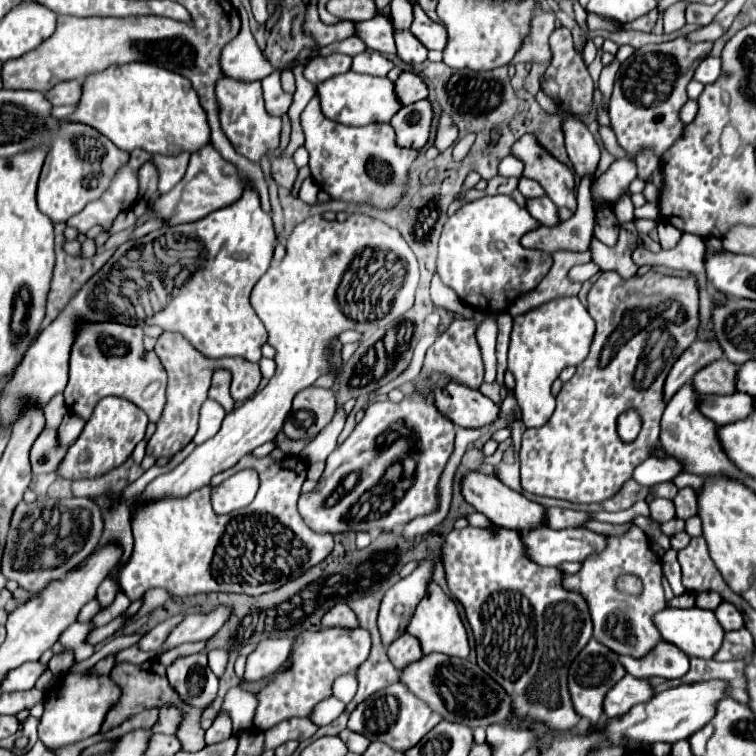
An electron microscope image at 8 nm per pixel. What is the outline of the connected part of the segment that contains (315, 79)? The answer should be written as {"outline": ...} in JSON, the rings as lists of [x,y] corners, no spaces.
{"outline":[[[330,55],[330,57],[314,57],[306,67],[304,67],[304,77],[316,85],[328,77],[334,77],[334,75],[340,75],[340,73],[346,73],[350,71],[350,63],[352,63],[352,57],[348,55]]]}

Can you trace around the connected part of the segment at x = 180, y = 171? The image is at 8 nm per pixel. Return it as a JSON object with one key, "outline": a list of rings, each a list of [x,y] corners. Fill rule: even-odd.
{"outline":[[[180,153],[180,155],[154,155],[152,161],[160,171],[160,183],[158,183],[158,191],[160,193],[168,193],[186,173],[188,167],[188,159],[190,153]]]}

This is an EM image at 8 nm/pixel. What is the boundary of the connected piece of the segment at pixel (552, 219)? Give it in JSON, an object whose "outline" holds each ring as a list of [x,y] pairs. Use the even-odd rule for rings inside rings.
{"outline":[[[546,195],[544,197],[534,197],[534,199],[526,199],[526,209],[542,225],[548,225],[548,227],[558,225],[556,205],[552,205],[552,201],[548,201]]]}

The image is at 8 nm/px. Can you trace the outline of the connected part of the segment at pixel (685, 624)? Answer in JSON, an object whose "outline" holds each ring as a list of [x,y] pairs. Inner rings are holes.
{"outline":[[[698,607],[664,609],[652,617],[652,623],[662,641],[676,645],[688,657],[712,659],[724,637],[724,629],[720,629],[714,613]]]}

